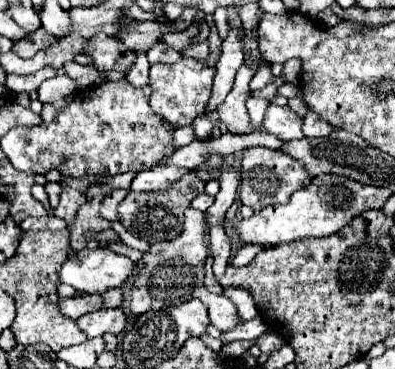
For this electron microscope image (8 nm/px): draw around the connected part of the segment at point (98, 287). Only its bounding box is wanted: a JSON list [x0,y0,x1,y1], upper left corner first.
[60,245,136,293]

